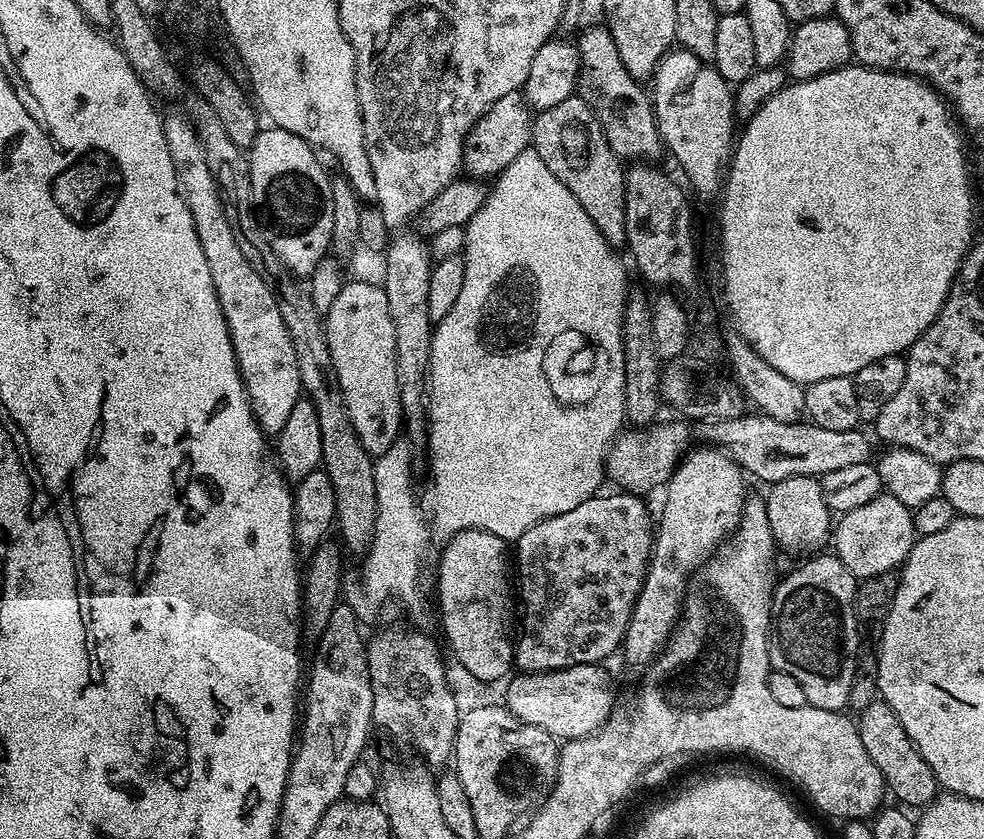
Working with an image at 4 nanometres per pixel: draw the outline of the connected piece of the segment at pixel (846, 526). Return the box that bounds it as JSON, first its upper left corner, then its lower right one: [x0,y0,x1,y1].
[834,494,917,578]

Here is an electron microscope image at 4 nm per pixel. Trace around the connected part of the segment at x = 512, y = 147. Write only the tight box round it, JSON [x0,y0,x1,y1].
[463,92,533,178]

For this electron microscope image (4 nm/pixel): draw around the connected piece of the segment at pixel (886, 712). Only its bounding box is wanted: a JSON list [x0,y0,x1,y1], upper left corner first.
[858,698,937,809]

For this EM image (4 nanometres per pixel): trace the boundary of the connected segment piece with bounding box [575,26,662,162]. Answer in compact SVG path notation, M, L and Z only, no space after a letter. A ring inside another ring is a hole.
M607 27L588 28L579 33L578 51L580 54L580 73L576 79L575 95L582 97L586 106L594 110L602 130L606 134L606 142L610 142L610 150L624 162L656 162L662 153L660 131L656 125L656 111L652 108L649 93L642 89L641 81L635 80L622 66L622 58L618 58L618 46L614 46L614 38Z

